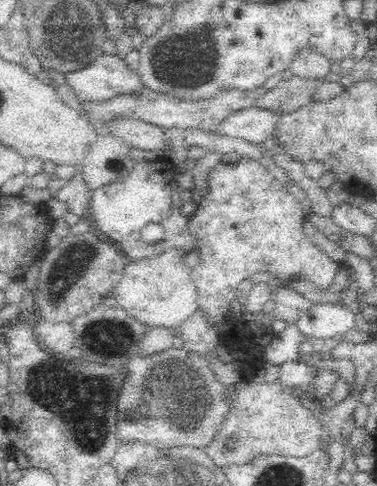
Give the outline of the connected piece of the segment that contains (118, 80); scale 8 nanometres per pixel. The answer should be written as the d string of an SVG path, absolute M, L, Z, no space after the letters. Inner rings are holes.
M102 54L87 67L66 73L61 77L66 82L79 102L105 101L118 95L138 94L144 83L135 66L130 65L124 54Z

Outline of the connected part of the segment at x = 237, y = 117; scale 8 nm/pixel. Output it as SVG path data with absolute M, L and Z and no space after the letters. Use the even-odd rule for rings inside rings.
M256 106L240 109L220 122L215 132L222 136L242 138L248 142L264 142L274 132L274 122L278 114L260 109Z

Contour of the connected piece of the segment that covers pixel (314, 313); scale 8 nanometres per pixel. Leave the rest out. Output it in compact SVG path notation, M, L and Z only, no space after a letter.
M314 304L297 320L298 329L306 336L328 338L344 336L354 328L355 315L345 305Z

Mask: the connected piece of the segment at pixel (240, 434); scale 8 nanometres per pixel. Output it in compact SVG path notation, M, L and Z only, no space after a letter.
M247 379L233 388L232 404L222 428L216 434L216 440L208 442L202 451L218 468L230 468L248 464L262 454L304 458L326 448L323 452L328 455L331 441L326 426L300 402L300 398L296 400L292 396L288 385L279 379L272 384L254 384Z

